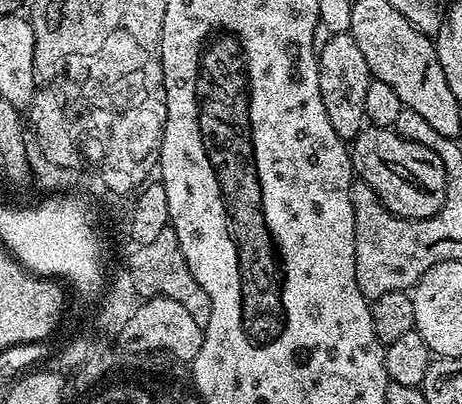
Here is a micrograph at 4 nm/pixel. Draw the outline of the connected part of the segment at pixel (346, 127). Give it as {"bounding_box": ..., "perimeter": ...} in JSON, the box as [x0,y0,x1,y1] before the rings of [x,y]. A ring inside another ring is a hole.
{"bounding_box":[318,32,373,143],"perimeter":[[[350,32],[332,33],[328,41],[318,46],[319,90],[325,107],[325,115],[337,131],[339,138],[345,143],[354,141],[365,128],[365,95],[369,95],[369,87],[373,74],[369,63],[365,63],[365,55],[361,55],[361,47],[351,38]]]}

